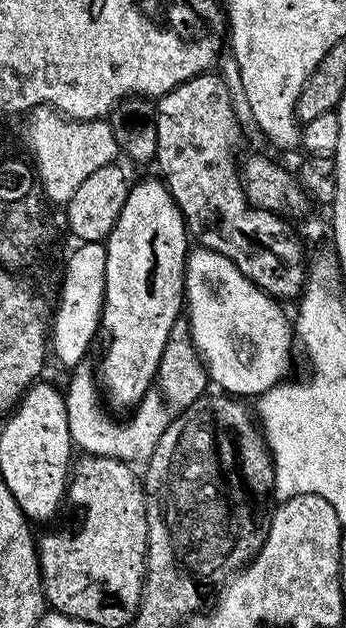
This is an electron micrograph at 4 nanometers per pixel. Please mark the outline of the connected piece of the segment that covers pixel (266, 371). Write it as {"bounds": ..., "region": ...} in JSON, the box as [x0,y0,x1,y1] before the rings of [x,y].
{"bounds":[184,248,296,396],"region":[[[205,248],[191,249],[186,256],[186,276],[184,279],[184,310],[188,317],[188,333],[193,339],[193,345],[202,360],[206,371],[209,374],[209,381],[217,387],[219,391],[225,392],[231,396],[257,396],[264,393],[266,390],[271,390],[273,386],[277,386],[279,382],[287,377],[286,369],[290,366],[290,345],[296,342],[296,335],[292,329],[291,319],[286,319],[286,314],[277,306],[279,303],[275,301],[271,295],[267,294],[265,290],[261,290],[255,282],[248,280],[236,268],[236,264],[232,264],[232,260],[228,260],[228,256],[224,256],[215,250],[208,250]]]}

